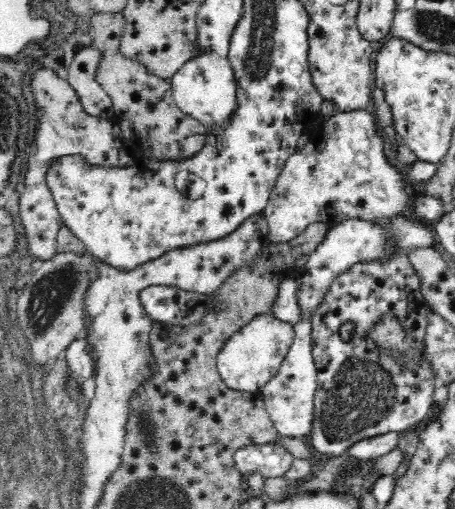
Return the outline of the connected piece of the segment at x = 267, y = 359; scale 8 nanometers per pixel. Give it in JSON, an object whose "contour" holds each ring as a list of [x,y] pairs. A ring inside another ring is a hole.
{"contour":[[[262,314],[246,324],[232,339],[229,339],[217,357],[217,365],[225,384],[243,392],[258,392],[277,375],[285,357],[295,342],[294,325],[273,316]]]}

